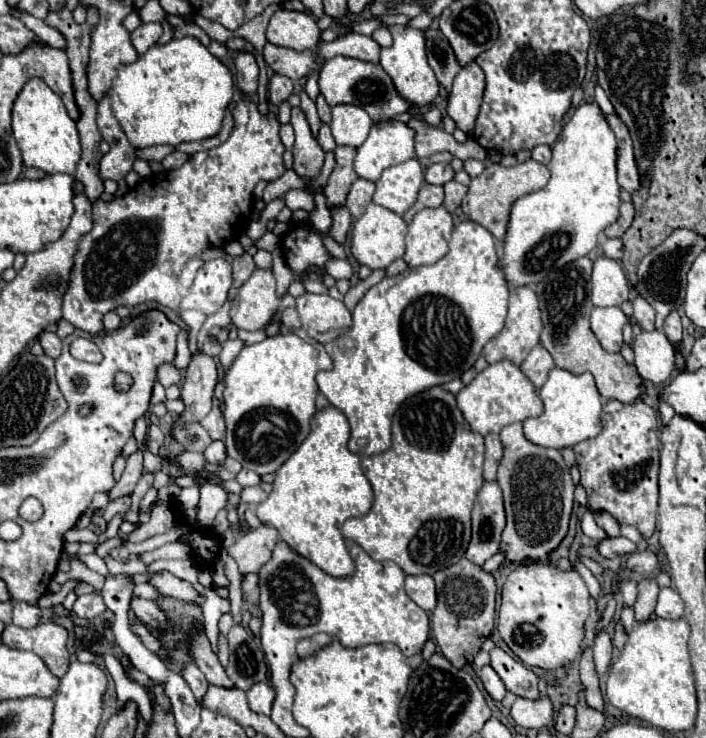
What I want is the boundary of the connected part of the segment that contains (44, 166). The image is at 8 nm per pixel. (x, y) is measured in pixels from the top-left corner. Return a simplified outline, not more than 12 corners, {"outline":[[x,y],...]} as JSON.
{"outline":[[32,77],[12,107],[26,167],[74,175],[76,123]]}

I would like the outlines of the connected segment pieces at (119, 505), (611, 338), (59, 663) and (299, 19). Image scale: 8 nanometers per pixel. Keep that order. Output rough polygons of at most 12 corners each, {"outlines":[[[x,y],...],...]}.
{"outlines":[[[130,497],[110,501],[102,517],[110,521],[116,513],[130,509]],[[594,307],[590,327],[608,353],[622,347],[626,315],[620,307]],[[56,623],[34,629],[6,625],[2,643],[42,657],[54,677],[70,665],[68,631]],[[280,9],[266,37],[274,45],[306,51],[318,45],[314,17]]]}

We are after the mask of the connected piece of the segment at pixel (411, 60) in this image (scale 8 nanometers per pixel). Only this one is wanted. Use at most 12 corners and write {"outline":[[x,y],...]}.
{"outline":[[390,25],[380,65],[398,95],[426,107],[440,91],[424,33]]}

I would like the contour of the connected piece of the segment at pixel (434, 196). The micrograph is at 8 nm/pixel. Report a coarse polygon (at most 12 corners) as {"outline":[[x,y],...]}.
{"outline":[[424,185],[416,203],[402,215],[410,223],[414,213],[440,207],[444,191],[440,185]]}

